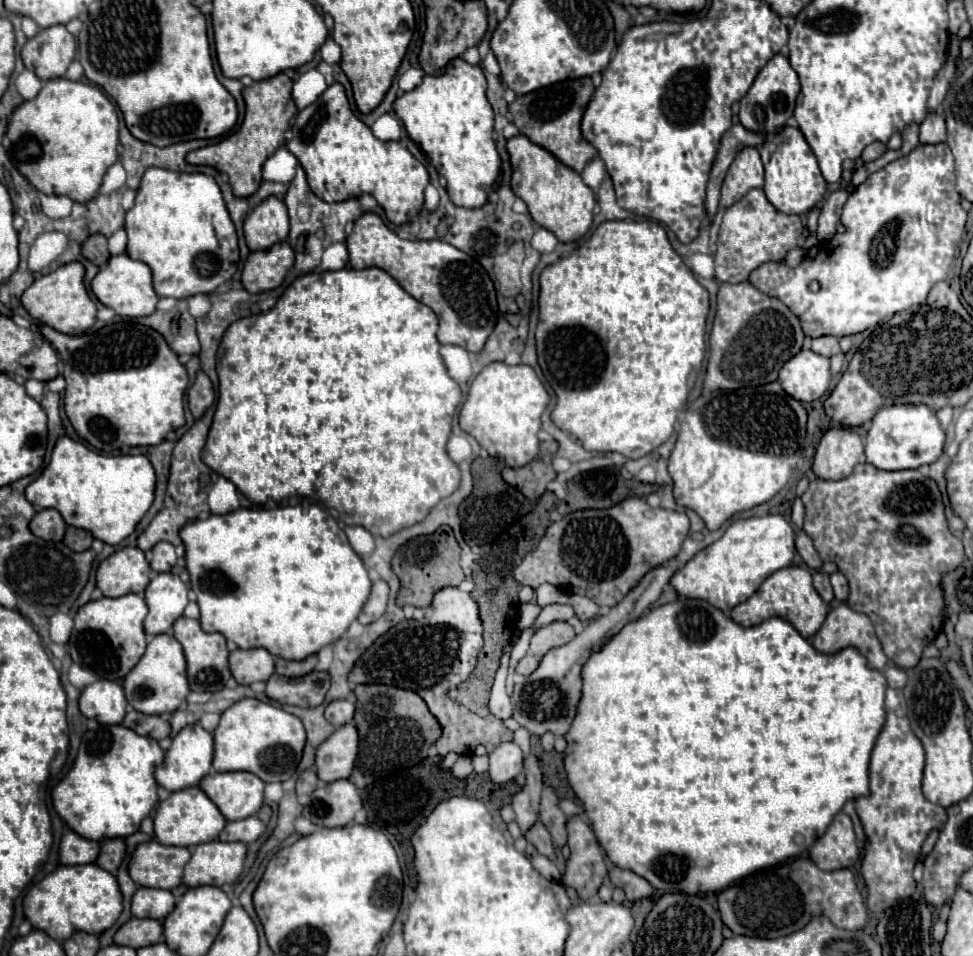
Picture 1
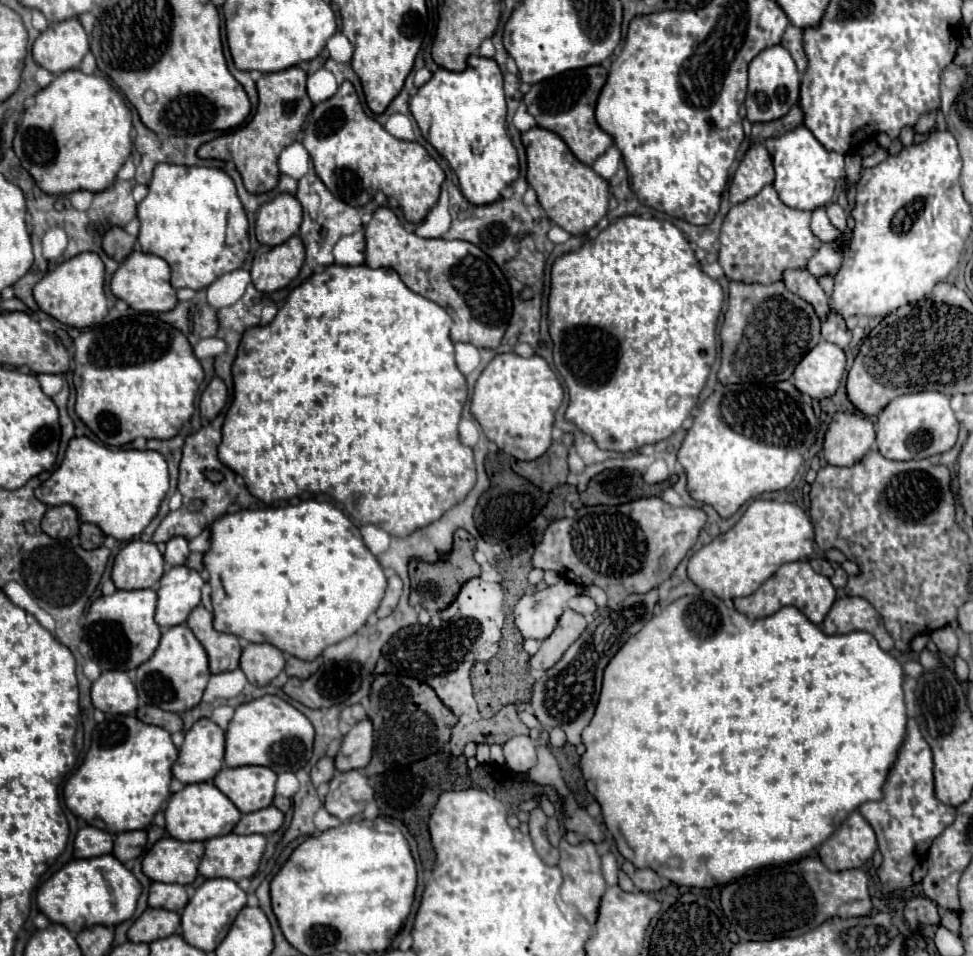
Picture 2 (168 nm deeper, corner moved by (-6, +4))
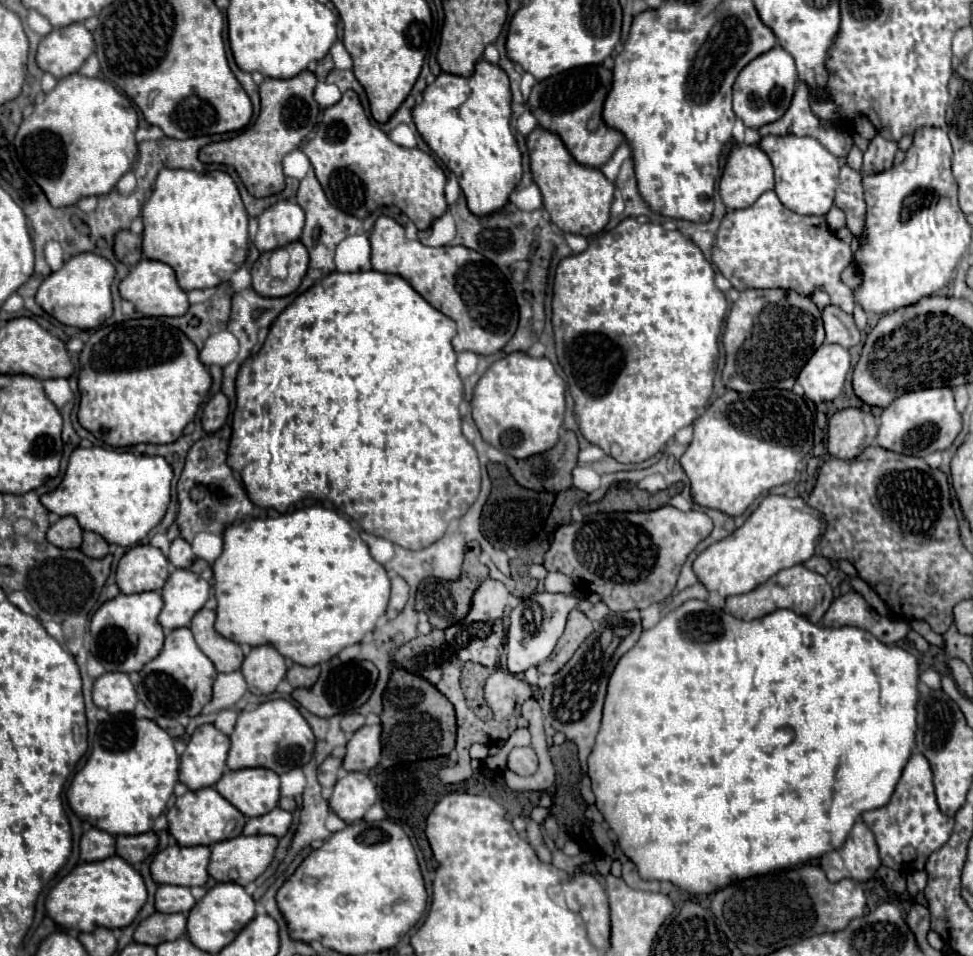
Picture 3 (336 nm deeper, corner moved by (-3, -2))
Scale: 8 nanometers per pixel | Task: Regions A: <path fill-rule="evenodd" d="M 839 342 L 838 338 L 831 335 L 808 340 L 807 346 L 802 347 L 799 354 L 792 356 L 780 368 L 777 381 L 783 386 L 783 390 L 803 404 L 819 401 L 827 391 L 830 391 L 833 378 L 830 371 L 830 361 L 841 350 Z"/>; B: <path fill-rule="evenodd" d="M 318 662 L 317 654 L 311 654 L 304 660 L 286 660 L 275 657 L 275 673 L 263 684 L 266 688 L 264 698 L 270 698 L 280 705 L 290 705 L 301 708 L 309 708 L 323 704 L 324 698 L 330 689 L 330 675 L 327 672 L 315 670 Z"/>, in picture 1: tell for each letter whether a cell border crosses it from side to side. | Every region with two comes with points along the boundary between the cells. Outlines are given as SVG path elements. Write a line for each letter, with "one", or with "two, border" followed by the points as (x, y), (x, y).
A: two, border (807, 345), (816, 353), (830, 359)
B: two, border (314, 670), (298, 677), (286, 677), (275, 673)

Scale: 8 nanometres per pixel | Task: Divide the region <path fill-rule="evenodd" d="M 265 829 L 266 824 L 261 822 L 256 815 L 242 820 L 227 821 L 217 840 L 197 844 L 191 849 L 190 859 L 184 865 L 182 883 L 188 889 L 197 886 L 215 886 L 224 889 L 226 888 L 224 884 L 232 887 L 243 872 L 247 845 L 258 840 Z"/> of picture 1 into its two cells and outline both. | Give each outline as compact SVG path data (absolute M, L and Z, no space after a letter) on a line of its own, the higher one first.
M254 815L242 820L227 821L217 839L220 842L242 842L249 845L258 840L265 829L266 824Z
M213 840L197 844L183 869L182 883L188 889L197 886L232 887L244 869L247 845L242 842Z

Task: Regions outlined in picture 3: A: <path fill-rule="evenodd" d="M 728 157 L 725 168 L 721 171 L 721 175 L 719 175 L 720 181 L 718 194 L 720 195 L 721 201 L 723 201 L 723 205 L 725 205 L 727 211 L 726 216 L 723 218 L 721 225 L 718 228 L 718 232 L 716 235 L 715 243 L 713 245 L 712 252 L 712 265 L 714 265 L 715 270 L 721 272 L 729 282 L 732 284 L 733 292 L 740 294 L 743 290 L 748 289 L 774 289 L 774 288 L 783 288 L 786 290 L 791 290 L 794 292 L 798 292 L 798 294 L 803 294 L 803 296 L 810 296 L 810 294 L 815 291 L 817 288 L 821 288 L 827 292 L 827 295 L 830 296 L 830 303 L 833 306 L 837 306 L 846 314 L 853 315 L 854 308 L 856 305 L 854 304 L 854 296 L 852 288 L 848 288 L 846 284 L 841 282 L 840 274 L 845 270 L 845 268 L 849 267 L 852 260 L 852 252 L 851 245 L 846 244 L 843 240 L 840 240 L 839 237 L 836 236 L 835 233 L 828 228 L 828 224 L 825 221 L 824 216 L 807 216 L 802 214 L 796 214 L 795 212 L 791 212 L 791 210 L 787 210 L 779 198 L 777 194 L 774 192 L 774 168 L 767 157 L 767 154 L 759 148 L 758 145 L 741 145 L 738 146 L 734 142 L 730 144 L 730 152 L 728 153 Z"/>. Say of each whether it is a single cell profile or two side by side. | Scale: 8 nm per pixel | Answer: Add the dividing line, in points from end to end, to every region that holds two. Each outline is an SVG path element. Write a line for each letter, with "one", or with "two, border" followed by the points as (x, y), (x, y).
A: two, border (773, 190), (765, 191), (746, 207), (727, 210)

